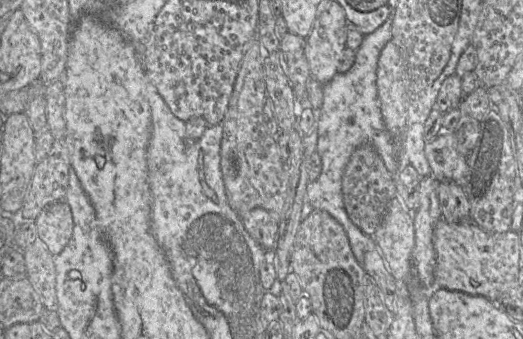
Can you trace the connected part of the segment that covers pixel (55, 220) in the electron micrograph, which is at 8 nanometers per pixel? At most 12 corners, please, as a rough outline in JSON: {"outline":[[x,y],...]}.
{"outline":[[66,201],[36,218],[37,240],[53,256],[70,241],[74,222]]}

